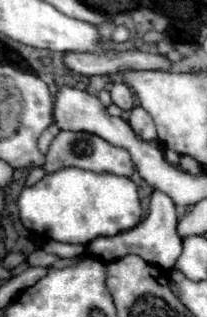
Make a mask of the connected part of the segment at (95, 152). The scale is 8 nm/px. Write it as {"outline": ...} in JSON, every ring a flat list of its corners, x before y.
{"outline":[[59,132,59,136,51,142,43,168,47,172,55,172,55,170,65,168,65,166,83,168,83,170,97,172,97,174,107,172,107,174,117,174,117,176,131,176,135,172,127,150,115,148,113,144,107,144,103,138,89,134,89,132]]}

